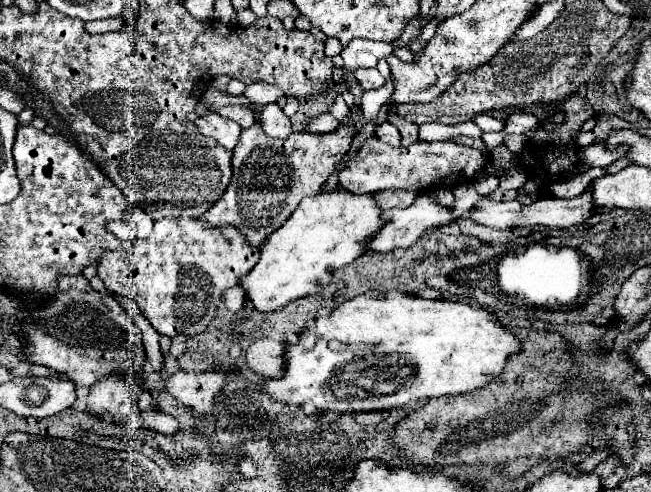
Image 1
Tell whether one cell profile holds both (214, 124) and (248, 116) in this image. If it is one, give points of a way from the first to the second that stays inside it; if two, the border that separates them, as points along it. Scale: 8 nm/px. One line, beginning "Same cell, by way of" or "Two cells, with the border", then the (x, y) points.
Two cells, with the border (210, 111), (235, 121), (243, 128)

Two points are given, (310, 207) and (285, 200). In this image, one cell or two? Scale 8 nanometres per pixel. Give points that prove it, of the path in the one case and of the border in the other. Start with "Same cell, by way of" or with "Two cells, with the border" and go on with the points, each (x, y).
Two cells, with the border (259, 246), (288, 220), (288, 217), (296, 210), (302, 199), (317, 195), (325, 190)

